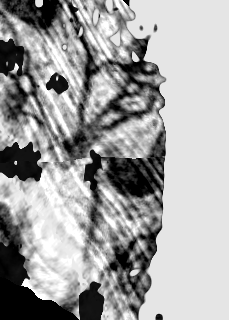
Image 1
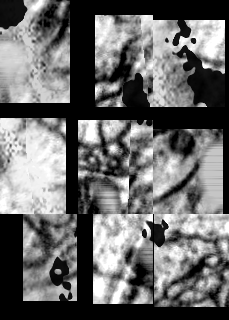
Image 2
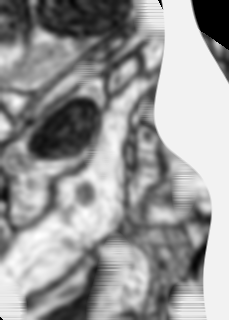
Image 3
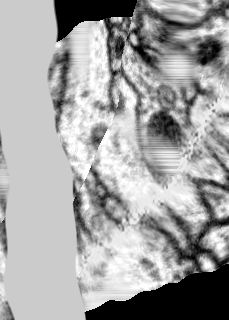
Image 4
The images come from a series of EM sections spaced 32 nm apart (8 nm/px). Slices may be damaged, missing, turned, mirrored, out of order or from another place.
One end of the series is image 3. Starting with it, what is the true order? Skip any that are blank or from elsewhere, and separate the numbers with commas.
3, 4, 2, 1

